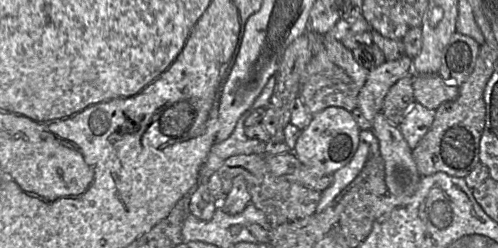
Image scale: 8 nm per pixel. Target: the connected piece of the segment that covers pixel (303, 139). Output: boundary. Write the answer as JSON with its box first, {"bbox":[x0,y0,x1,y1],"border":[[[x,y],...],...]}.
{"bbox":[292,107,360,175],"border":[[[328,107],[313,114],[308,126],[301,129],[292,152],[306,166],[333,175],[354,157],[360,142],[360,131],[350,111]]]}

